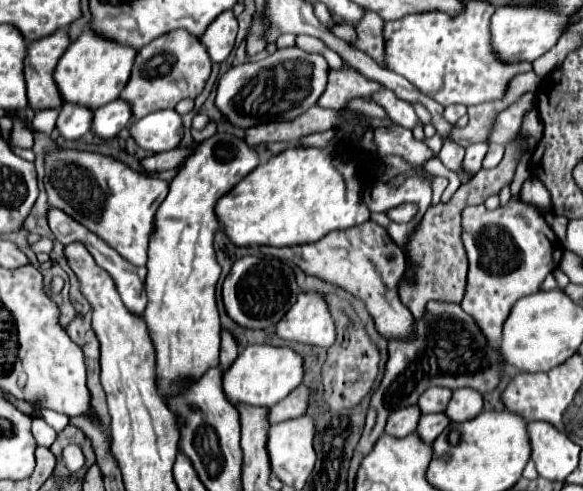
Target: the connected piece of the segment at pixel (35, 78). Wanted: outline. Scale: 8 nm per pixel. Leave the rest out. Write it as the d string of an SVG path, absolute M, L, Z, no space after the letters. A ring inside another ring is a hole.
M68 28L28 44L24 74L28 82L28 102L34 110L60 108L64 104L52 74L68 46L70 46Z

